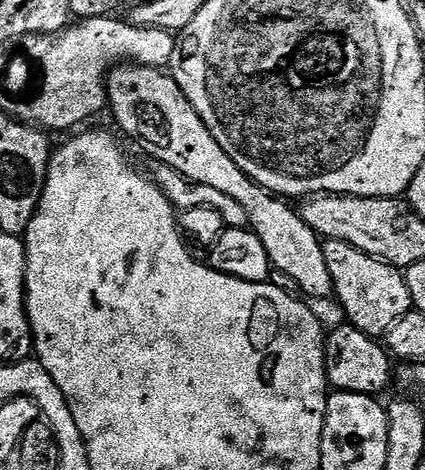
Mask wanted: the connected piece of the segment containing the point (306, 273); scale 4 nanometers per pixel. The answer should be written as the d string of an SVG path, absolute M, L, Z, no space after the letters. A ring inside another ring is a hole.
M120 65L109 70L106 80L106 103L112 107L116 123L132 139L144 146L148 155L153 155L157 164L173 167L191 183L210 185L226 197L234 197L248 214L248 227L262 241L266 257L279 274L290 277L297 288L309 300L333 298L330 268L326 265L324 243L319 235L306 225L303 214L290 207L283 198L277 197L265 187L259 187L252 178L214 141L210 129L198 117L182 89L173 81L171 74L159 67Z

